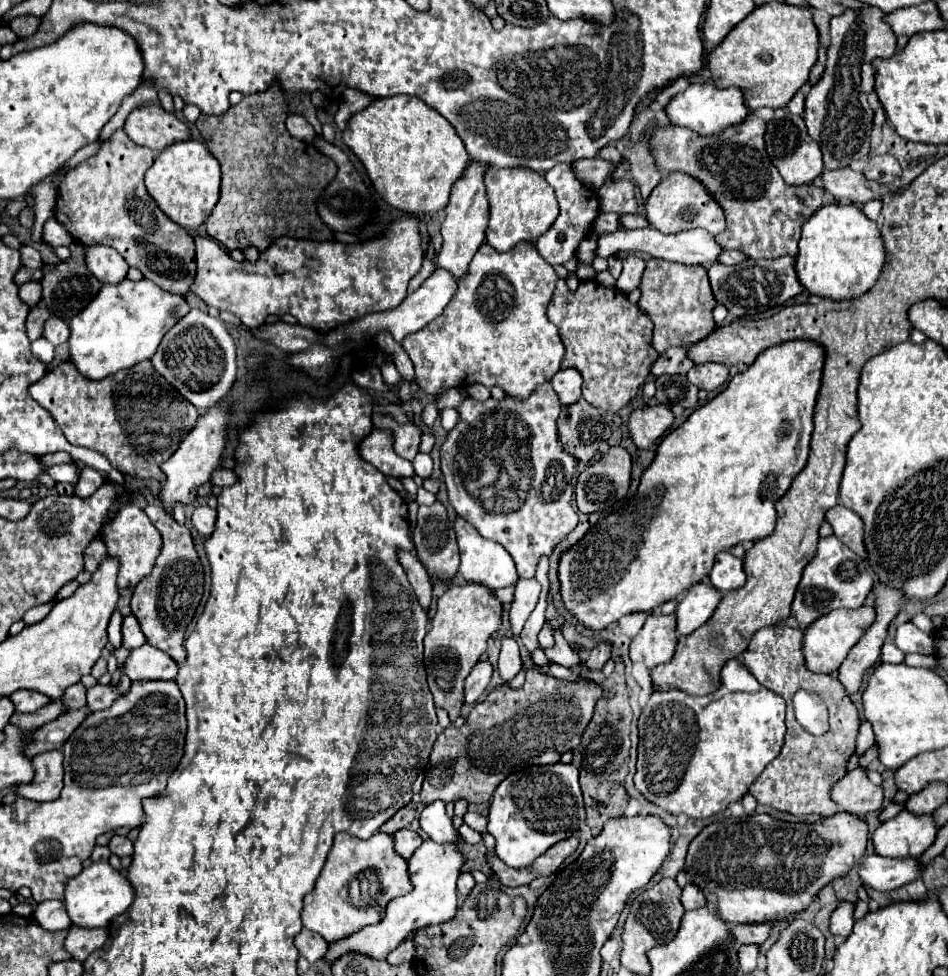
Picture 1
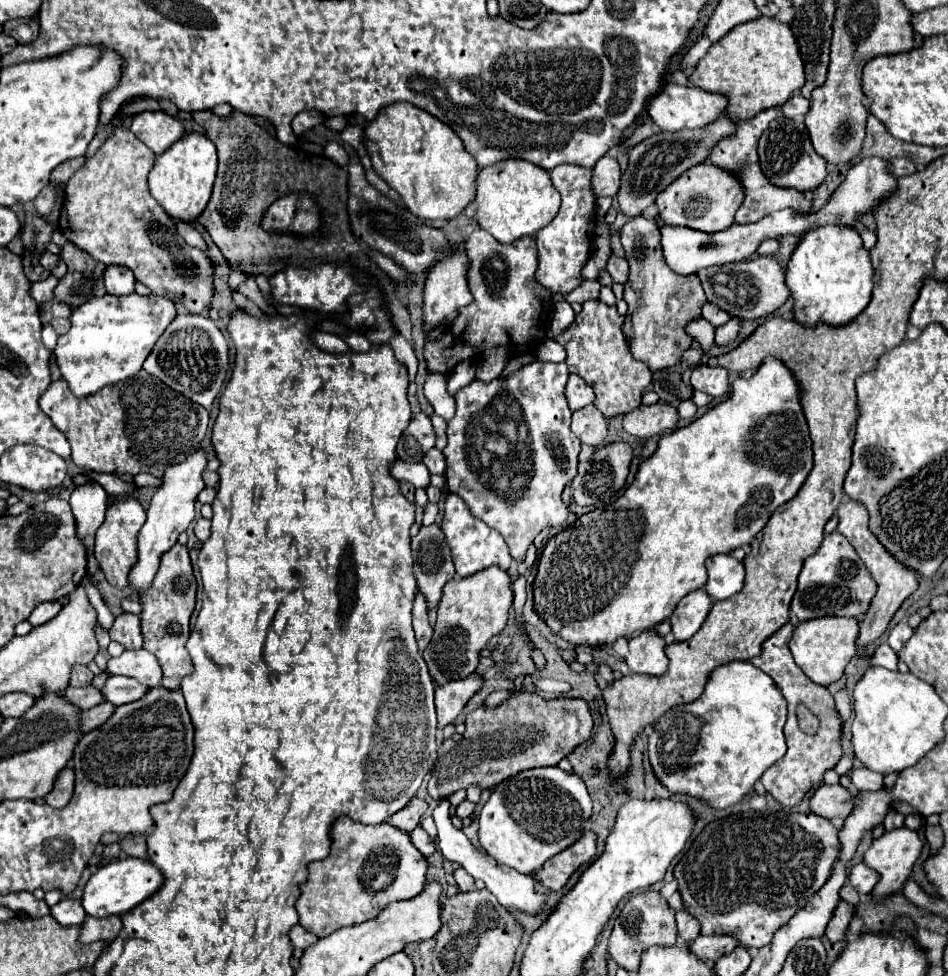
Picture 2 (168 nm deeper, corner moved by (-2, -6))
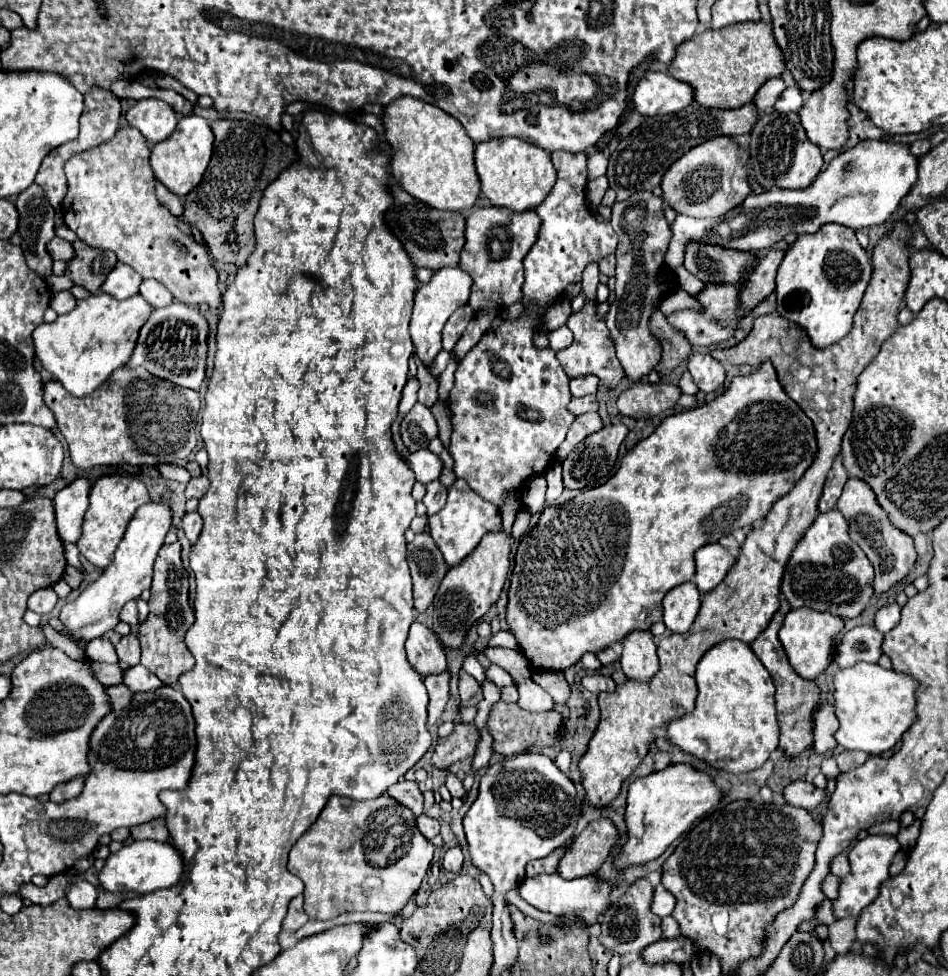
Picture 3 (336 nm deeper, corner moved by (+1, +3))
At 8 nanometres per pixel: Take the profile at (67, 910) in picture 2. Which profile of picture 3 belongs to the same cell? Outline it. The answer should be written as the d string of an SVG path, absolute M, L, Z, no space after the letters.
M77 881L69 887L67 901L73 909L91 909L97 899L97 889L87 881Z

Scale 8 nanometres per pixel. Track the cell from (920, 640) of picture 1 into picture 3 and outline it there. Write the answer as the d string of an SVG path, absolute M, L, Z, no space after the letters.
M891 603L883 609L879 609L875 615L875 627L881 633L889 633L893 627L899 625L899 621L901 621L901 607L897 603Z

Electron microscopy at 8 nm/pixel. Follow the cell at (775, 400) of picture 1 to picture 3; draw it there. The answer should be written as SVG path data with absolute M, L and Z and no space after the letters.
M763 361L755 373L751 373L747 377L743 377L743 375L733 377L727 391L723 395L715 397L711 403L705 403L701 407L665 417L661 421L661 425L655 429L653 435L649 435L647 439L637 443L623 457L619 471L607 483L577 495L575 499L567 501L565 505L545 507L541 517L539 517L539 523L535 525L535 529L529 531L517 547L515 567L513 567L511 587L509 587L509 605L507 605L509 627L515 633L519 645L521 645L521 651L529 659L531 667L535 671L541 671L541 669L563 671L563 669L571 667L573 663L577 663L583 657L583 653L587 653L587 651L597 653L597 651L609 647L611 643L621 641L631 631L649 629L653 623L657 623L663 617L663 597L665 597L665 593L671 591L673 587L685 583L685 581L691 581L695 577L693 553L707 543L717 543L719 537L723 537L723 535L729 535L729 533L733 533L737 529L743 529L743 527L753 527L757 521L761 521L769 513L773 503L781 495L785 495L801 479L801 475L809 469L809 465L815 459L815 453L817 453L817 443L815 443L815 429L813 429L811 419L783 391L773 363Z

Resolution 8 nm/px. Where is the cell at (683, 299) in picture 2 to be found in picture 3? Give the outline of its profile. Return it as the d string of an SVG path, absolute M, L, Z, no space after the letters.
M637 191L635 195L631 195L631 199L615 203L611 225L615 233L619 233L619 245L615 251L617 297L605 319L609 333L615 339L617 357L625 369L627 379L639 381L647 377L651 369L655 369L663 353L659 339L649 329L649 319L655 309L661 307L661 301L679 287L675 273L665 265L665 243L669 243L671 239L671 229L663 215L663 199L649 191Z

